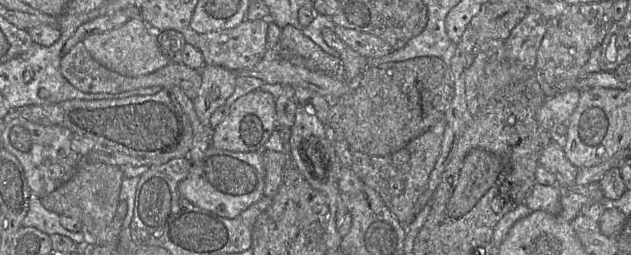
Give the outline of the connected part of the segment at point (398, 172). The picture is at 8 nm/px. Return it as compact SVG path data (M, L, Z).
M445 115L443 119L410 141L405 147L386 156L373 156L360 151L351 151L351 170L380 195L403 226L410 224L417 214L416 204L427 187L430 173L439 156L444 128Z

